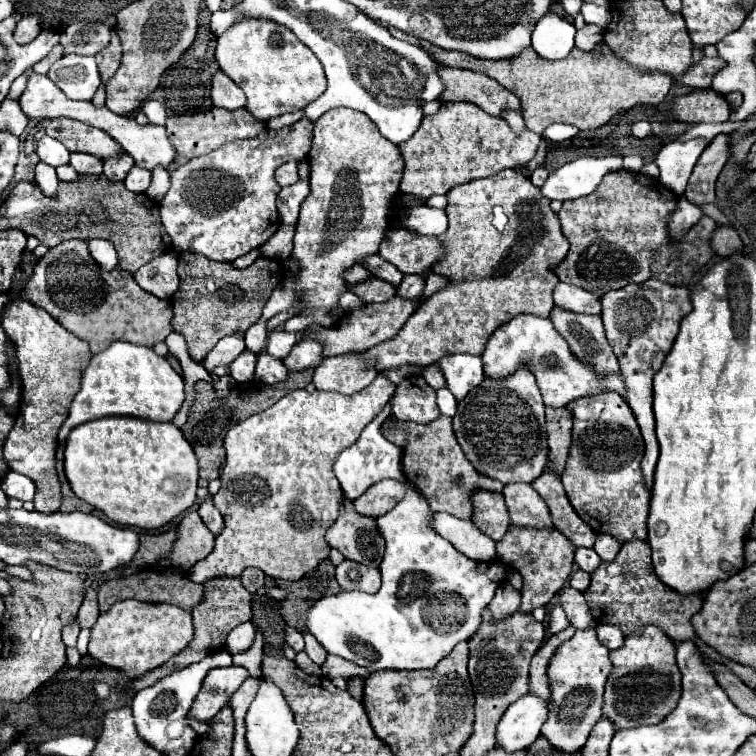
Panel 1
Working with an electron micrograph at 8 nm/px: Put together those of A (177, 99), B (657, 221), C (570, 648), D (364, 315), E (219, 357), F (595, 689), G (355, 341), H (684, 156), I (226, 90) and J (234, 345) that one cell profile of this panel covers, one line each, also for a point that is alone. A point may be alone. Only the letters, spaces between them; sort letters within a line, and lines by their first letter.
A
B
C F
D G
E J
H
I

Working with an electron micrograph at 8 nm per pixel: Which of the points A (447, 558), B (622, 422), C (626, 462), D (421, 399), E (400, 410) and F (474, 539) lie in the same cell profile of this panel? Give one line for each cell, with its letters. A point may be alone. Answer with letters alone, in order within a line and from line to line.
A
B C
D E
F

